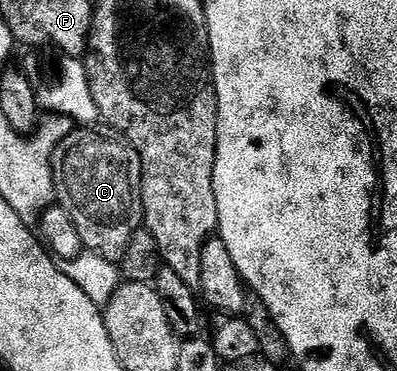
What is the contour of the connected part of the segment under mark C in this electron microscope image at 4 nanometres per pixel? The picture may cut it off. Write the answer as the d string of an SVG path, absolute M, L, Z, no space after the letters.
M78 126L68 134L68 138L64 138L60 142L60 146L56 146L52 167L54 170L54 195L57 203L64 210L68 210L68 218L72 218L72 223L80 234L83 249L100 254L100 258L108 258L115 262L121 261L124 250L128 250L128 242L132 238L132 234L136 234L136 230L143 227L144 224L142 219L142 163L136 154L136 150L119 132L115 132L109 126Z

